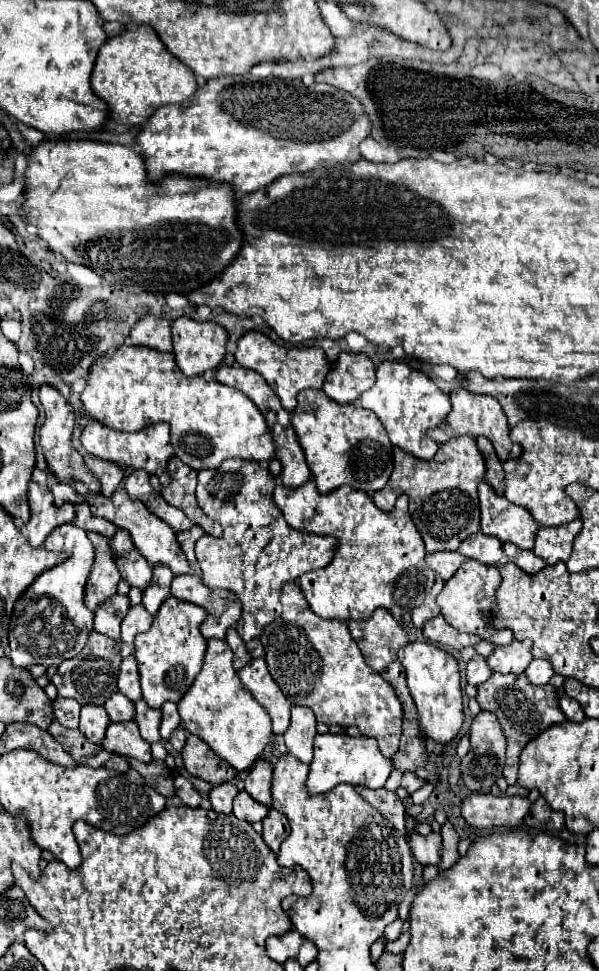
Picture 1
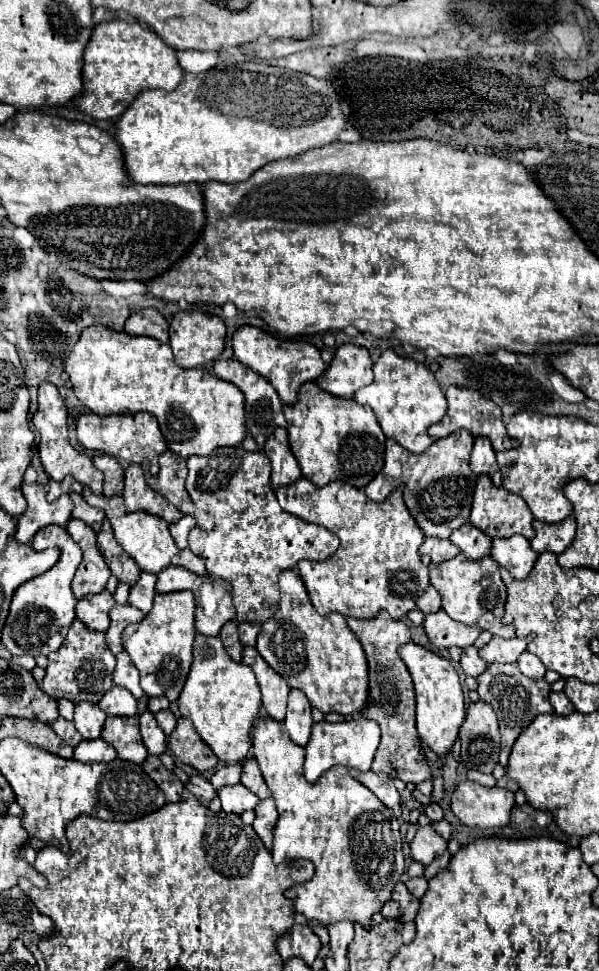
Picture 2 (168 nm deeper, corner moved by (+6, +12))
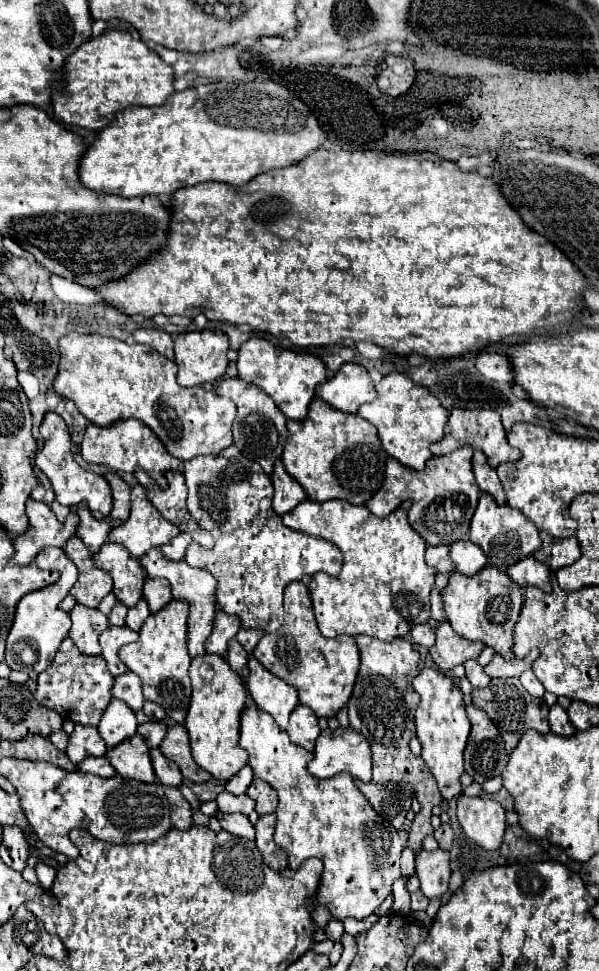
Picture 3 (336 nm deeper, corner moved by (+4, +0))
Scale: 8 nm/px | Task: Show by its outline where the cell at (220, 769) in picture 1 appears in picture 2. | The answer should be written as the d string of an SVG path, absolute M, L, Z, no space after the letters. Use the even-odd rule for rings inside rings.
M185 718L177 720L177 726L169 736L169 750L179 762L193 766L197 772L213 770L219 762L217 756L213 756L211 748L197 736L193 724L189 724Z

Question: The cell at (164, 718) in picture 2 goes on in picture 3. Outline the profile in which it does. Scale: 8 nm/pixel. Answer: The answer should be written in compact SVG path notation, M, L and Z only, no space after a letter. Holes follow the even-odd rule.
M145 722L145 724L139 724L137 734L141 734L145 738L149 748L157 748L161 744L163 736L167 734L167 724L165 722Z

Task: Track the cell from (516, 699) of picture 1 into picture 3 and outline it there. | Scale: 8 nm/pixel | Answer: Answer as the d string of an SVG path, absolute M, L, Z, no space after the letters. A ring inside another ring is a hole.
M495 678L491 680L491 684L483 690L473 690L473 704L479 706L481 710L485 710L489 714L489 718L495 722L495 726L499 728L503 742L505 742L505 750L511 752L519 738L527 732L527 730L539 730L541 734L549 732L549 722L547 722L547 712L549 706L545 704L543 698L535 698L531 696L517 678Z

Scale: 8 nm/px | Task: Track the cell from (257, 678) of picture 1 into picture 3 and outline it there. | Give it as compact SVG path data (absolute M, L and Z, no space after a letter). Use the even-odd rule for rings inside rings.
M249 656L249 672L251 676L247 678L247 690L253 696L255 704L261 710L269 712L277 726L285 730L293 708L299 704L297 688L263 668L255 656Z

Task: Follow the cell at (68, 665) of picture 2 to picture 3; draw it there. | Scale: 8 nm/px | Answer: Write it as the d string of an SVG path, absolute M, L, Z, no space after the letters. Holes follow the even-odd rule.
M65 638L45 672L37 678L37 702L45 708L53 708L59 712L63 720L71 720L75 724L97 726L107 704L111 702L113 676L107 672L103 656L85 656L77 650L77 646Z

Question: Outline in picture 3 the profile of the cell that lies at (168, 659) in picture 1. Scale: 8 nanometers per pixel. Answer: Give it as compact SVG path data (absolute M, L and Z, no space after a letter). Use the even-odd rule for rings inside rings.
M171 600L165 608L151 614L143 628L139 630L139 640L135 644L123 646L119 650L121 662L141 678L141 688L145 700L159 704L169 718L183 724L191 698L191 682L187 676L191 656L187 652L187 616L189 604L185 600Z

